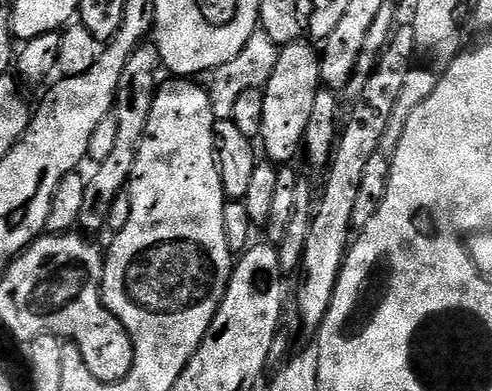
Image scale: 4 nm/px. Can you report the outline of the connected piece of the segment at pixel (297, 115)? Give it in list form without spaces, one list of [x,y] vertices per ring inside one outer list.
[[[307,41],[285,45],[274,67],[274,76],[270,76],[270,80],[262,87],[264,107],[259,141],[264,142],[264,150],[273,163],[288,162],[296,153],[301,153],[306,124],[310,121],[310,111],[314,109],[314,96],[321,86],[317,47]]]

